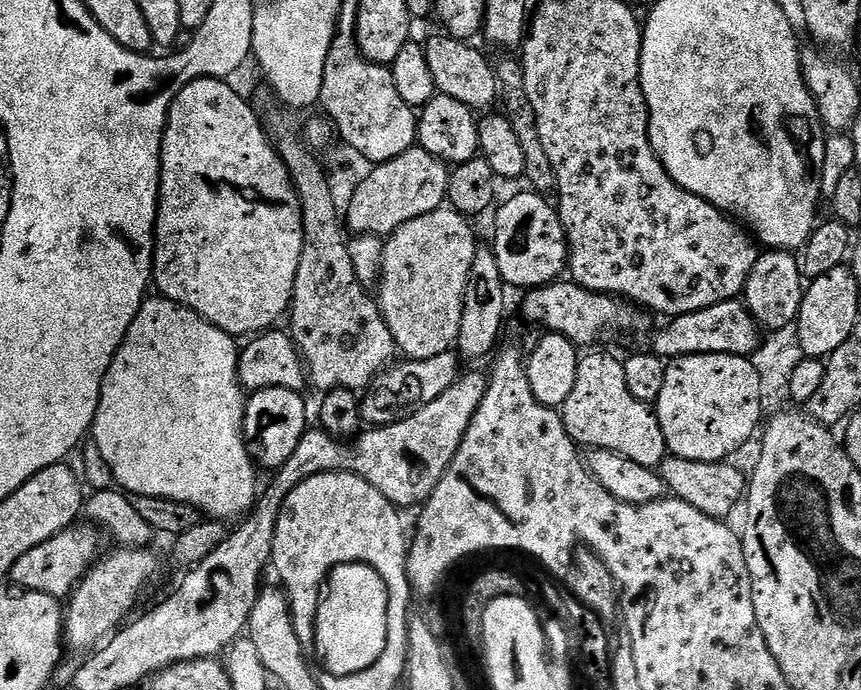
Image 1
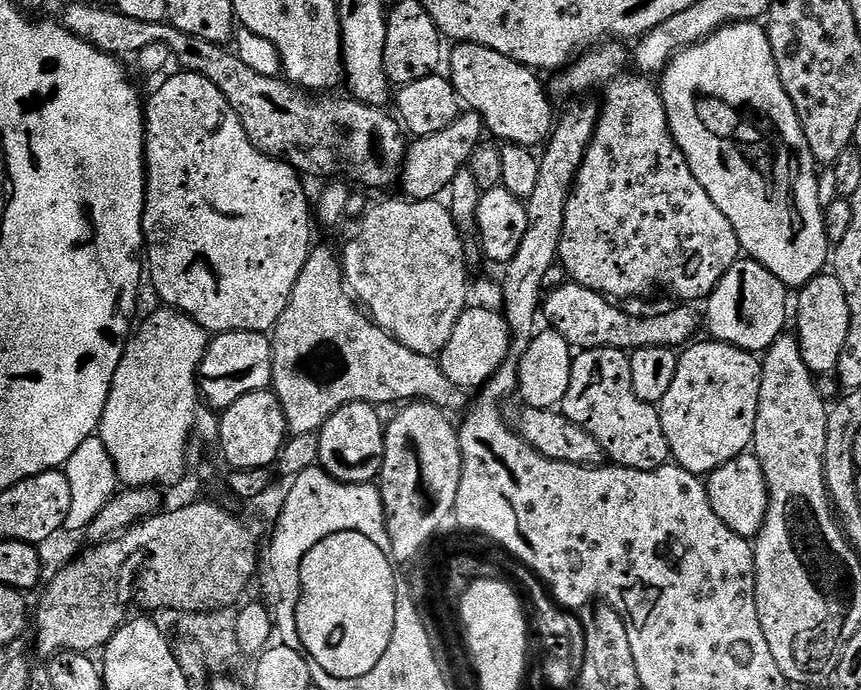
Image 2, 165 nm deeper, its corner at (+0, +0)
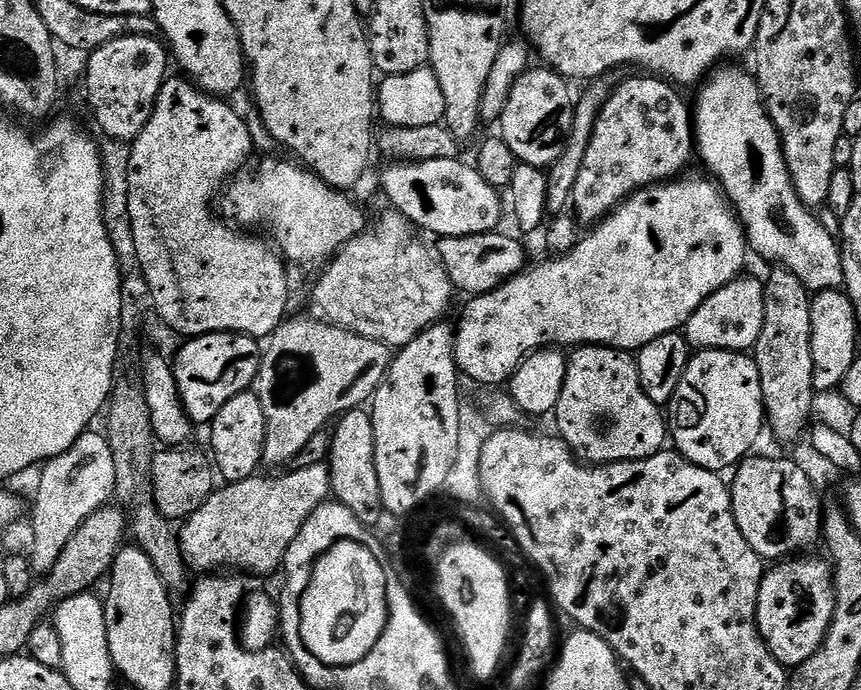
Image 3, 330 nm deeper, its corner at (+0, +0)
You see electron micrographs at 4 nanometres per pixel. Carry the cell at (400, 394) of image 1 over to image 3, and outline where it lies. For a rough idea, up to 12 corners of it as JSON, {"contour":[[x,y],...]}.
{"contour":[[715,179],[632,193],[473,295],[459,371],[639,350],[745,271]]}

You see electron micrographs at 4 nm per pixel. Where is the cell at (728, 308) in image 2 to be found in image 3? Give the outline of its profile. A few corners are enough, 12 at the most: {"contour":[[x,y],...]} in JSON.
{"contour":[[737,276],[694,310],[693,349],[755,349],[764,280]]}

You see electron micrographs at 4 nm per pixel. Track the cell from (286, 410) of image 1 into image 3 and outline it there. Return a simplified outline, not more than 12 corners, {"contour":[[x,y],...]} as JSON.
{"contour":[[252,390],[230,398],[210,425],[219,479],[261,471],[268,419]]}

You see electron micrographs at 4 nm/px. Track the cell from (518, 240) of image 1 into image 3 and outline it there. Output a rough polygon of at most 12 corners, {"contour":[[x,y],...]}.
{"contour":[[392,162],[393,209],[436,238],[495,232],[501,193],[471,163]]}

